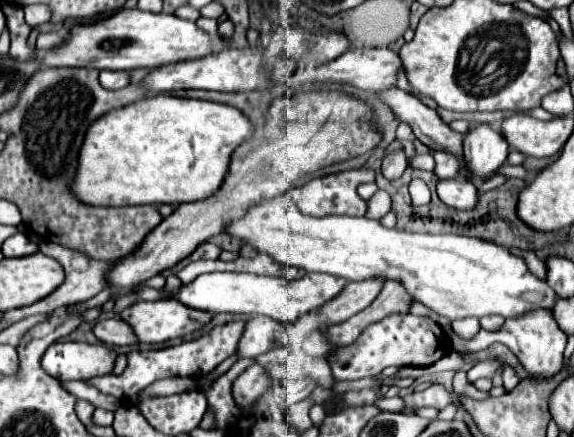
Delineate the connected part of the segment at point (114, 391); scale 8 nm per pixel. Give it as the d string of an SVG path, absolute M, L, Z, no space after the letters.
M229 321L225 325L213 327L211 331L203 333L201 337L193 341L183 341L180 345L167 347L167 349L153 349L153 351L131 351L127 369L121 375L105 375L105 377L93 377L85 383L99 389L101 393L113 395L115 399L123 401L135 401L139 393L151 385L153 381L165 379L165 377L203 376L215 369L225 361L233 351L237 351L237 343L245 331L245 321Z

